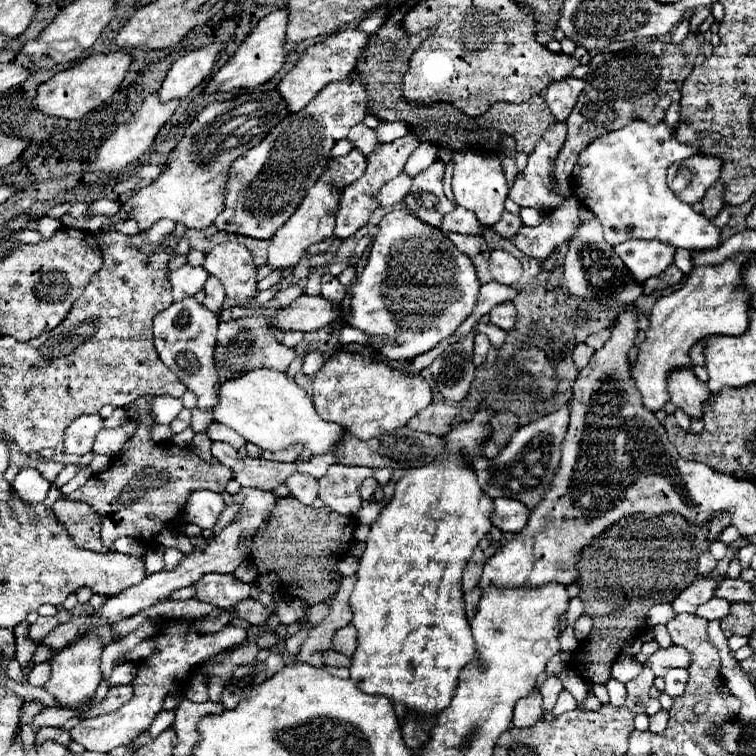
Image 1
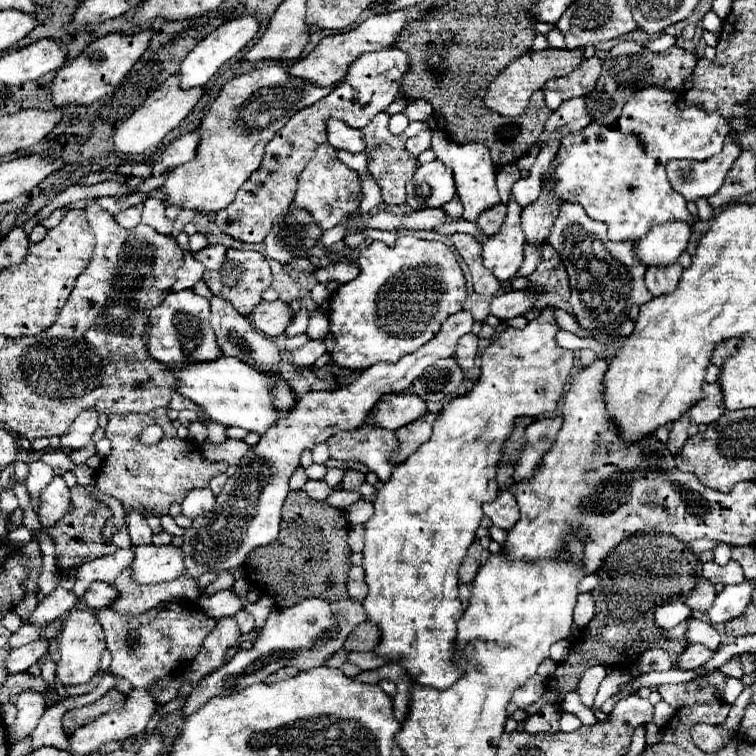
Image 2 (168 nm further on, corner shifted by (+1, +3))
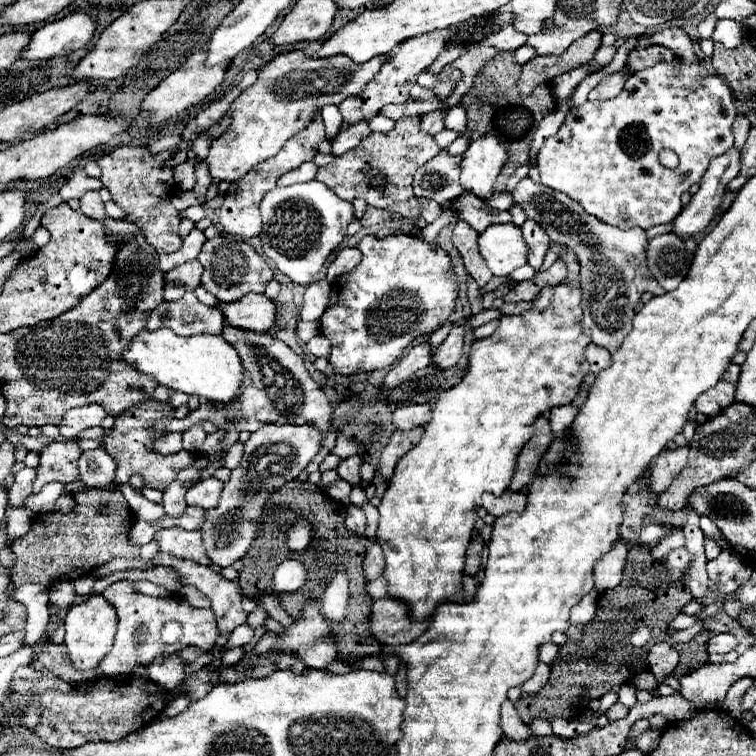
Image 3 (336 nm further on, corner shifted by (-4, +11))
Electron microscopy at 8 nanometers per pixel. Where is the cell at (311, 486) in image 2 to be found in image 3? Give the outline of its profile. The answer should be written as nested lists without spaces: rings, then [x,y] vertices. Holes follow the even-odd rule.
[[[337,479],[333,481],[331,485],[325,487],[325,493],[335,499],[335,501],[341,501],[341,503],[349,503],[349,493],[351,493],[351,485],[343,479]]]

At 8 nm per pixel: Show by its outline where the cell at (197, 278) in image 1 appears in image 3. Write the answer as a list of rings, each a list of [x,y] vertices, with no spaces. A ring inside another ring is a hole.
[[[193,259],[187,261],[185,265],[179,265],[171,271],[165,273],[165,299],[179,299],[183,297],[183,293],[187,291],[195,291],[195,287],[201,283],[201,273],[203,273],[203,265]]]

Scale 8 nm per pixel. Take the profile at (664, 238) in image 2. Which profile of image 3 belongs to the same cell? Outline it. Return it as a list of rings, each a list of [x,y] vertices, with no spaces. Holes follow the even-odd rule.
[[[729,149],[715,157],[701,179],[701,189],[683,207],[673,221],[673,233],[679,237],[691,237],[703,231],[715,217],[727,183],[739,175],[739,151]]]

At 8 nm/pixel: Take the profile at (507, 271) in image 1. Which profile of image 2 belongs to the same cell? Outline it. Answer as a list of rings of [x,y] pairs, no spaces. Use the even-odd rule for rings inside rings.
[[[514,197],[508,203],[508,215],[484,245],[482,259],[484,267],[492,271],[498,281],[514,279],[524,261],[524,233],[520,229],[520,207],[514,205]]]

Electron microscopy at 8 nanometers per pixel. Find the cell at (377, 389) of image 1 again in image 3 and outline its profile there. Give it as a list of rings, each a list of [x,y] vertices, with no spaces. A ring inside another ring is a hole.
[[[429,403],[421,405],[397,405],[393,415],[393,425],[397,429],[413,429],[417,425],[427,425],[431,419]]]

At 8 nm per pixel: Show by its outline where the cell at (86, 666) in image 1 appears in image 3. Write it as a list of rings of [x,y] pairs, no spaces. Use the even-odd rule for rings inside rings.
[[[87,597],[81,603],[75,603],[69,607],[67,615],[65,615],[65,645],[69,649],[69,657],[71,657],[71,665],[75,669],[95,669],[99,665],[99,661],[107,655],[107,651],[111,651],[113,645],[113,637],[117,631],[117,615],[115,609],[101,597]]]

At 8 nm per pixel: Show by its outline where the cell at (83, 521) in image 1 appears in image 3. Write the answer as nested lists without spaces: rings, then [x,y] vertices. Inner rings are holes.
[[[89,489],[83,493],[75,493],[73,497],[77,501],[77,507],[71,513],[39,515],[33,521],[29,533],[13,543],[11,549],[15,553],[15,563],[11,567],[11,583],[15,587],[21,587],[25,583],[41,583],[49,587],[55,581],[75,581],[77,577],[91,575],[97,565],[115,557],[139,557],[139,549],[129,545],[127,539],[135,515],[119,489],[111,493],[99,493],[97,489]],[[103,503],[109,505],[109,511],[105,515],[99,513],[99,507]]]

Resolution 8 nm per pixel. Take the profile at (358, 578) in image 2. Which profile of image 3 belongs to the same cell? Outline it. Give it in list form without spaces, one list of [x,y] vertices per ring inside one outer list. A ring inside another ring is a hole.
[[[375,543],[375,545],[367,551],[367,555],[365,555],[363,573],[365,573],[365,577],[371,581],[371,579],[377,579],[377,577],[383,573],[383,567],[385,567],[383,551],[381,551],[381,547]]]

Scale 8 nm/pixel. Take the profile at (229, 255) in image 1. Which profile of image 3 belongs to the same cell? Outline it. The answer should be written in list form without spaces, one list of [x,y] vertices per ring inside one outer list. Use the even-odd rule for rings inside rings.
[[[221,235],[221,237],[205,241],[197,261],[203,263],[203,267],[205,267],[201,285],[207,291],[211,291],[219,301],[225,301],[225,303],[239,301],[239,297],[247,295],[247,293],[263,293],[265,285],[273,279],[273,269],[263,259],[263,255],[259,255],[251,245],[247,245],[243,241],[235,241],[233,237]]]

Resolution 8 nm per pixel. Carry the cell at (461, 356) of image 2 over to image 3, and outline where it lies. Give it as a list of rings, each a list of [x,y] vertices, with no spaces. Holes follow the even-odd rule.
[[[453,327],[449,337],[443,341],[437,355],[433,357],[433,363],[443,367],[443,369],[449,369],[449,367],[457,365],[459,359],[463,357],[463,345],[465,345],[465,329]]]

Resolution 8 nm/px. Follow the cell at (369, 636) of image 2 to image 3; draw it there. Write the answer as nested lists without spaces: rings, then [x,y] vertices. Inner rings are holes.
[[[389,597],[371,605],[369,623],[371,633],[381,645],[405,645],[417,639],[429,627],[429,621],[413,623],[409,619],[407,607],[401,601],[393,601]]]

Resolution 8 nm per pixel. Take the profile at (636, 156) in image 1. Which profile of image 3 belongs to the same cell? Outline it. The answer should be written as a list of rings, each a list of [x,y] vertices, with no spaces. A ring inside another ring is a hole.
[[[675,59],[673,63],[657,63],[629,77],[617,97],[603,103],[587,101],[567,113],[567,119],[557,135],[549,137],[539,149],[537,167],[541,183],[569,195],[579,201],[587,213],[619,229],[635,225],[651,229],[661,223],[671,223],[681,211],[681,195],[689,191],[693,183],[701,181],[711,159],[733,147],[731,125],[735,115],[731,89],[719,75],[709,73],[699,63],[691,65],[681,59]],[[663,149],[677,153],[677,169],[667,169],[659,163],[659,153]]]

